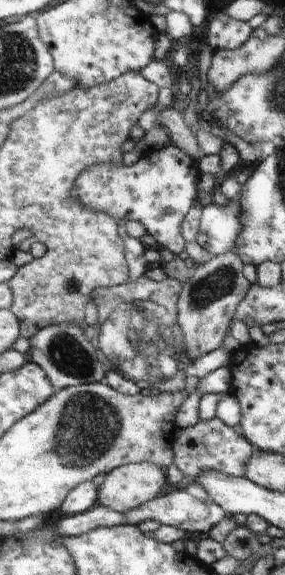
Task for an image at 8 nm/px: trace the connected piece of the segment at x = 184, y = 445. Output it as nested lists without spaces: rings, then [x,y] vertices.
[[[219,418],[190,427],[183,427],[173,441],[174,464],[185,476],[199,477],[205,471],[219,471],[223,474],[243,477],[247,464],[255,452],[253,445],[242,435],[237,434],[232,426],[223,423]]]

